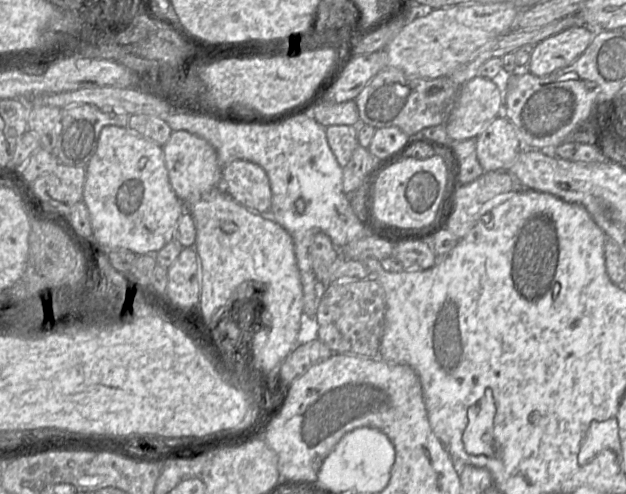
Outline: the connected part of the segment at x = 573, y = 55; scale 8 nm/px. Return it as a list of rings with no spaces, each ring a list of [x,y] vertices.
[[[573,26],[534,45],[527,70],[544,77],[572,64],[594,38],[594,31],[584,26]]]

